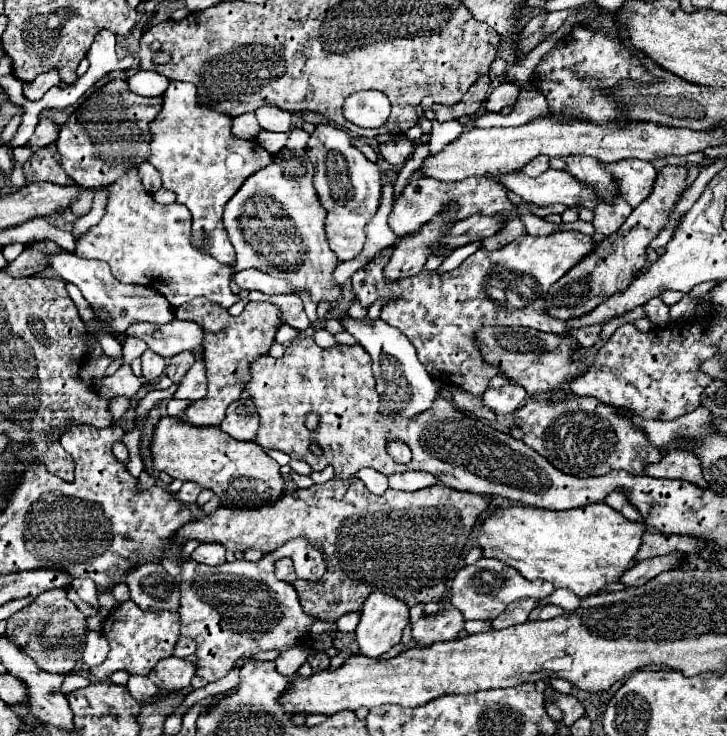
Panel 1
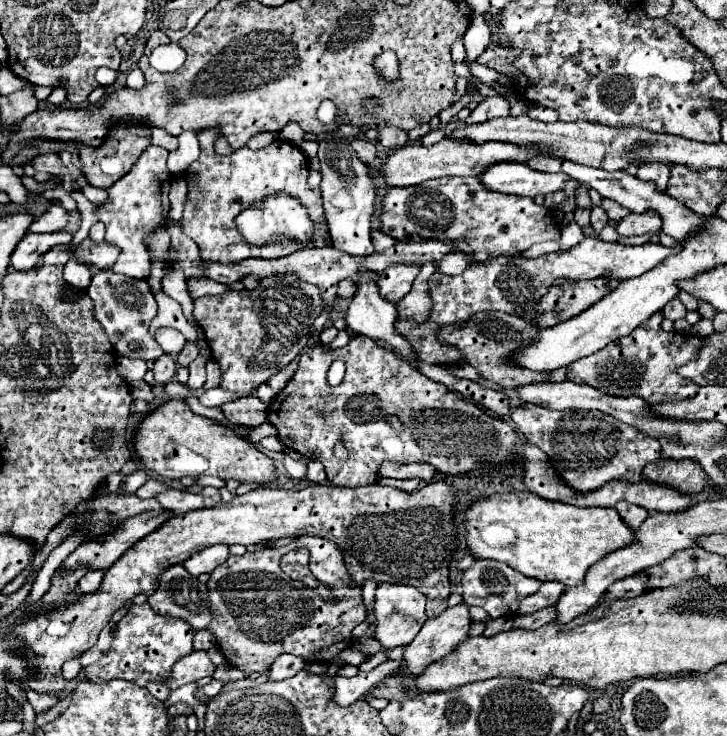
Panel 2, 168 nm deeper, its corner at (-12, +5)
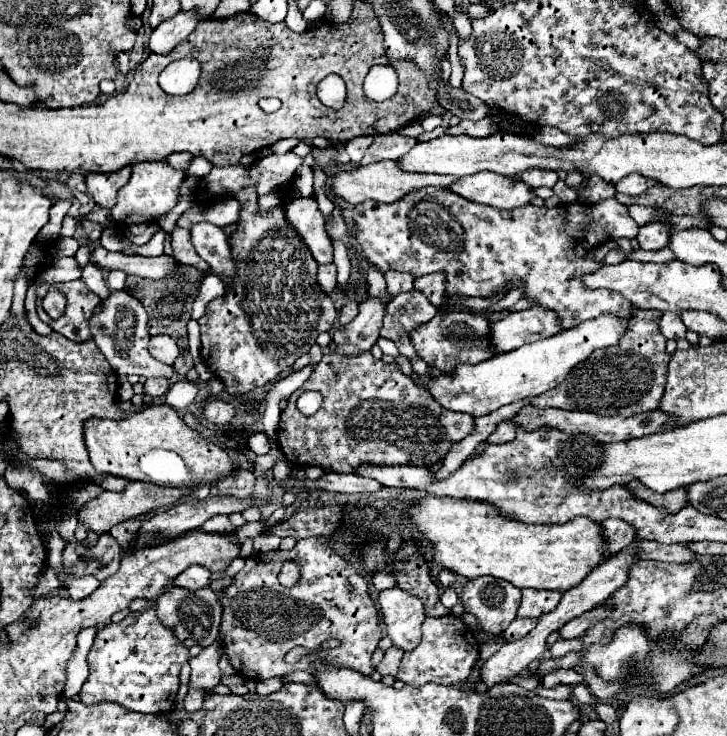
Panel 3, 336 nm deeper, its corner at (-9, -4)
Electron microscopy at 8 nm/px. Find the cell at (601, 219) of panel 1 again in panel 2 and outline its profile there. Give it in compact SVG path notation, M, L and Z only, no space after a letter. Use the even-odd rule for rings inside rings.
M650 210L644 214L630 214L618 222L618 234L622 236L642 236L660 232L660 216Z

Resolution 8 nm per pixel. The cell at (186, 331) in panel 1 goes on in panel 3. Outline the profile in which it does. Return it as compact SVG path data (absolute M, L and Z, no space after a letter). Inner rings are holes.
M155 335L155 337L151 337L149 353L155 359L159 359L161 363L173 365L173 361L179 357L179 347L177 347L177 343L169 335Z

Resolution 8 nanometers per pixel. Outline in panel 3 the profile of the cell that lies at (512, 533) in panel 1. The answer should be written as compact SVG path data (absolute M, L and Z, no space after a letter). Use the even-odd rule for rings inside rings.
M427 495L407 515L435 547L435 561L467 579L493 575L519 589L569 591L577 587L597 563L601 563L609 541L599 523L577 517L563 525L529 525L503 517L497 507L481 501Z

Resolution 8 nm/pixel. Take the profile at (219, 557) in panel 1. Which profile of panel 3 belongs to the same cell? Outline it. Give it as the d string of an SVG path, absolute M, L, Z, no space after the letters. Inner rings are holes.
M191 565L189 569L185 569L185 571L173 581L173 585L195 591L195 589L201 589L201 587L209 585L209 577L211 577L211 571L207 571L207 567L203 567L203 565Z

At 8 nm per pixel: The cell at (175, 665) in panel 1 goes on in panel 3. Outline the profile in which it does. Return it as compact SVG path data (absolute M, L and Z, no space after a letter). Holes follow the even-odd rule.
M215 641L211 647L203 649L197 657L189 659L189 667L191 667L191 677L187 683L189 689L211 691L215 685L219 685L221 669L217 663L221 659L221 653L223 653L223 645Z

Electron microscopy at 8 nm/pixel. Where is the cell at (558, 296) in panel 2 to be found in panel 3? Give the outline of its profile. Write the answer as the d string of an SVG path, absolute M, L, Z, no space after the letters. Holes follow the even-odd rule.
M533 305L525 311L509 313L503 321L493 323L493 347L497 347L497 353L507 353L525 343L551 337L559 331L561 317L557 311Z

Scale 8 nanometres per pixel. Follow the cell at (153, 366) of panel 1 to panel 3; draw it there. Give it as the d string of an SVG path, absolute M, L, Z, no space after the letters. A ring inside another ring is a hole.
M151 377L145 381L145 393L149 393L151 397L161 397L169 391L171 381L165 377Z

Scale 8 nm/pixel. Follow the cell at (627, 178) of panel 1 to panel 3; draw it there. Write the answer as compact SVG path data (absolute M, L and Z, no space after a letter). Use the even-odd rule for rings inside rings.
M629 175L629 177L621 179L621 183L617 183L615 189L619 193L625 193L625 195L641 195L655 185L657 185L655 179L649 179L649 177L643 177L643 175Z

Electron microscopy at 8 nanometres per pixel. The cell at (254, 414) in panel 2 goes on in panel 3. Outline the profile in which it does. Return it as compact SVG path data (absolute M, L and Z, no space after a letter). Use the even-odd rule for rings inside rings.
M213 399L213 401L209 401L205 405L203 415L205 415L207 423L217 425L217 427L223 427L223 425L231 423L231 419L235 417L235 409L233 409L231 403L225 403L221 399Z

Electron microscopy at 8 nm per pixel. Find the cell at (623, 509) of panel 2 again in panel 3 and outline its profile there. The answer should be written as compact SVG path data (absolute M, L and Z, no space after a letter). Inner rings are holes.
M607 519L601 523L601 527L605 537L609 537L609 553L621 551L621 547L627 547L637 537L635 529L621 519Z

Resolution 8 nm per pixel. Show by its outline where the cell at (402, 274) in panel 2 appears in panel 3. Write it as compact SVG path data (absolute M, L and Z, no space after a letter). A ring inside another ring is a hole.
M379 297L363 299L359 303L359 315L351 323L341 325L333 333L333 341L337 343L339 353L357 355L361 351L369 351L379 337L385 309L387 309L387 301Z

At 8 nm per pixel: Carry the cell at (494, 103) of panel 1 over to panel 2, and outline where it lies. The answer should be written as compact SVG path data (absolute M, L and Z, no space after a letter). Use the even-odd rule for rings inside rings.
M492 96L482 100L466 118L466 124L476 124L476 122L486 122L498 116L508 116L510 114L510 104L502 96Z

